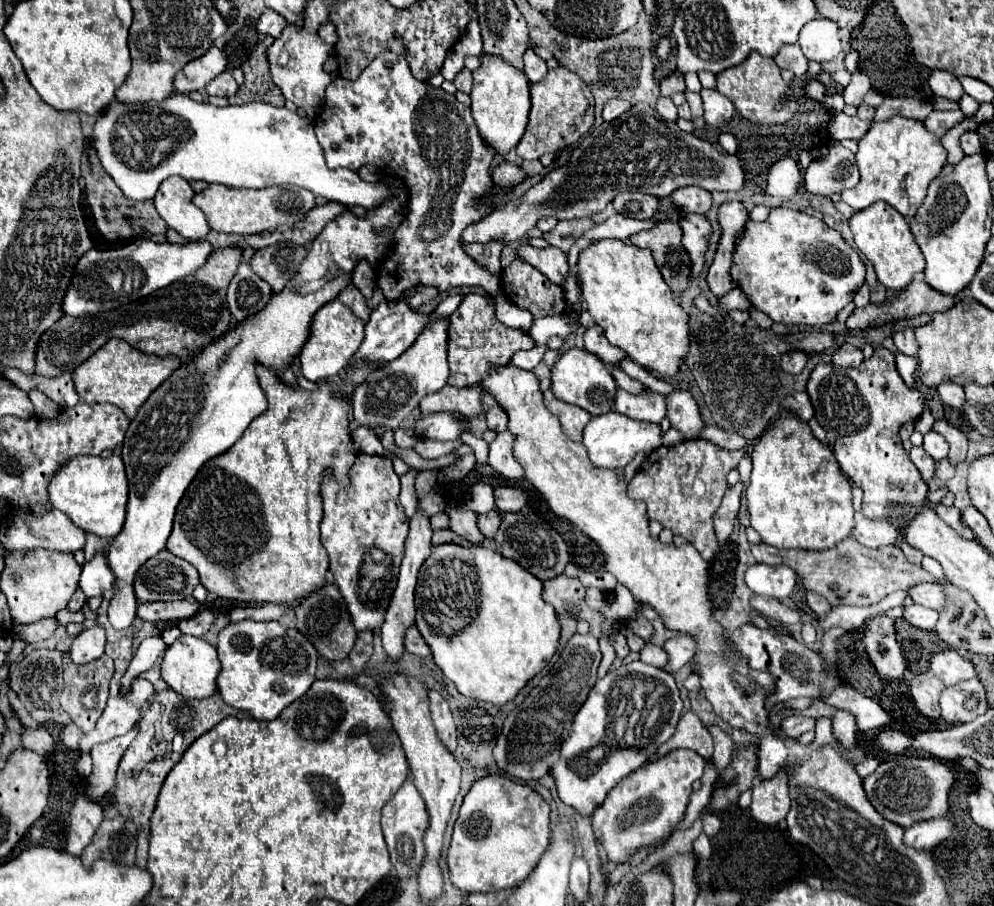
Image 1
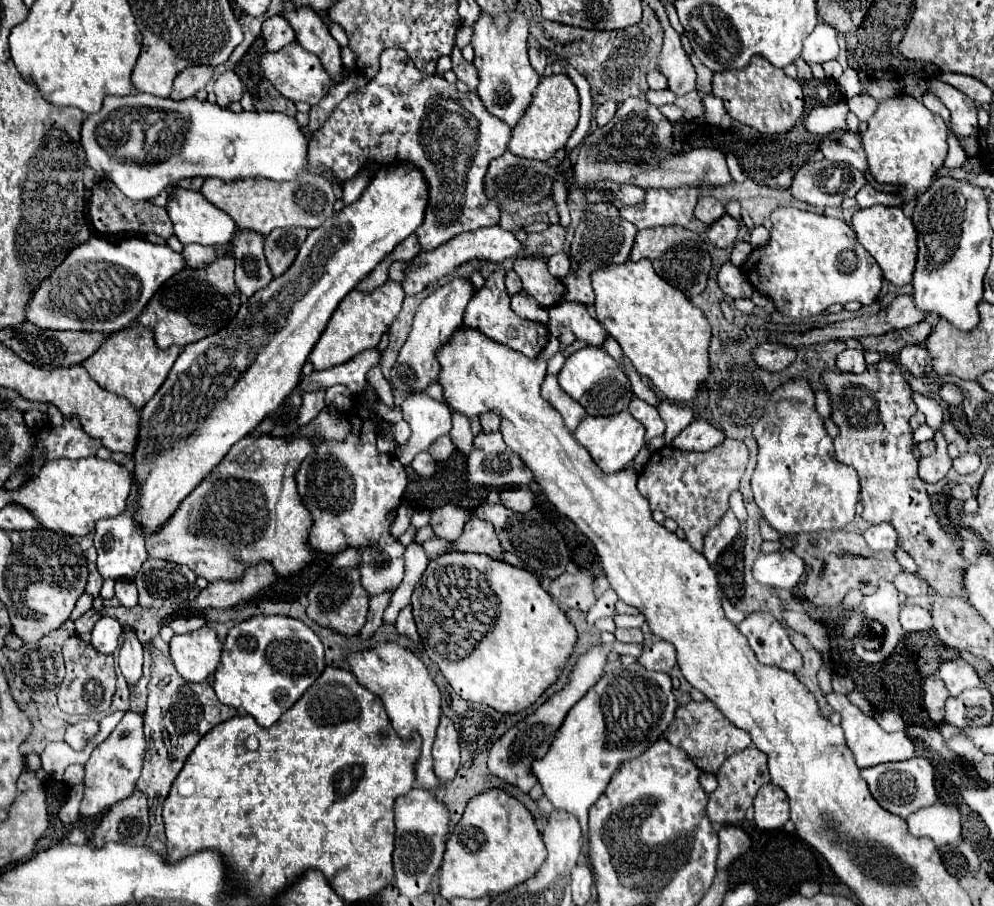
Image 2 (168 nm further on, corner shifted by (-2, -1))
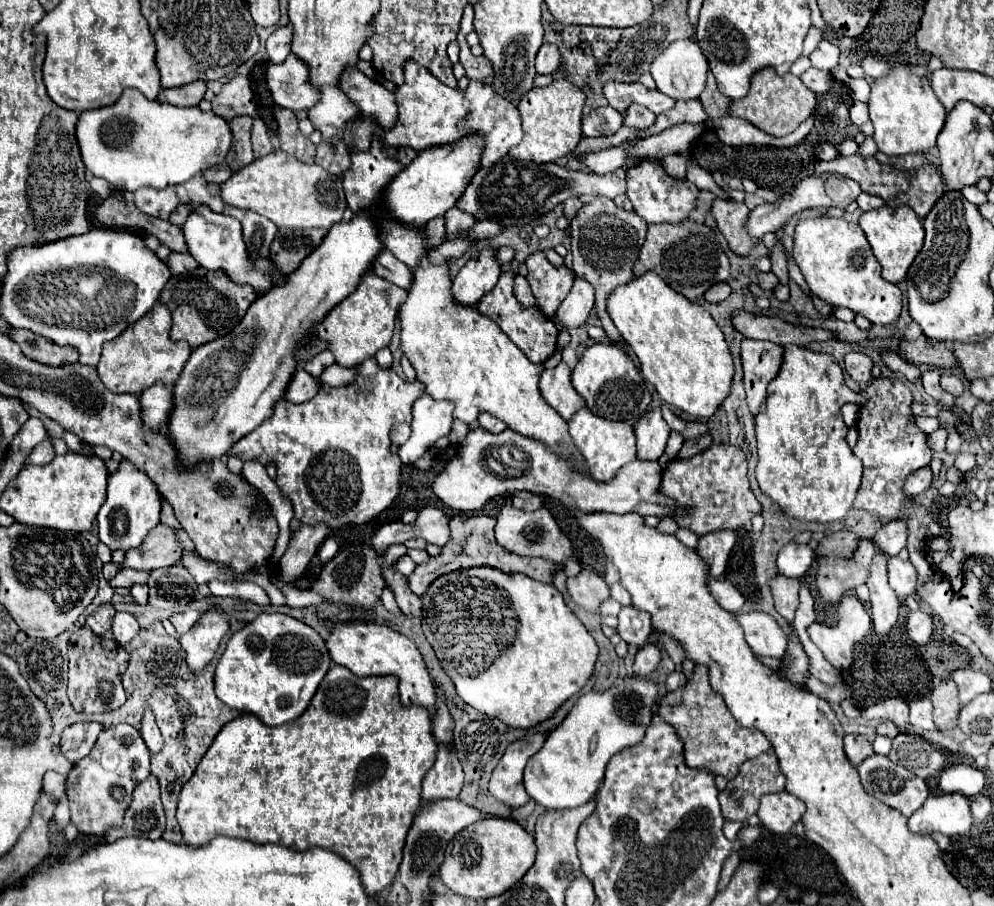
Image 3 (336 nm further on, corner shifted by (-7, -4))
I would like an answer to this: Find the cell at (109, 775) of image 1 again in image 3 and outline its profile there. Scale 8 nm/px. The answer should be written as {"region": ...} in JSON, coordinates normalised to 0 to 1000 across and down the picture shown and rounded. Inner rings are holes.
{"region":[[[130,799],[104,804],[90,834],[79,839],[67,857],[71,907],[81,921],[106,923],[110,914],[118,914],[124,909],[124,901],[132,890],[136,868],[150,854],[150,828],[140,806]]]}

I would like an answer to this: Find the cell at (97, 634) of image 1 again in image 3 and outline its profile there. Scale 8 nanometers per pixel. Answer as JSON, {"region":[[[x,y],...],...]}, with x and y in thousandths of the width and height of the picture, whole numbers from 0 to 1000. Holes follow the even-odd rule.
{"region":[[[118,675],[116,684],[114,684],[114,700],[120,711],[132,709],[140,700],[140,689],[138,689],[136,680],[130,675]]]}

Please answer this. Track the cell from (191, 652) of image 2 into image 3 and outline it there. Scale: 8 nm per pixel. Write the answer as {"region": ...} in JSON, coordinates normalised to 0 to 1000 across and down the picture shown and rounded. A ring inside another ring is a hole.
{"region":[[[210,671],[208,675],[202,678],[196,691],[180,704],[192,740],[204,740],[212,731],[222,704],[228,698],[230,682],[224,671]]]}

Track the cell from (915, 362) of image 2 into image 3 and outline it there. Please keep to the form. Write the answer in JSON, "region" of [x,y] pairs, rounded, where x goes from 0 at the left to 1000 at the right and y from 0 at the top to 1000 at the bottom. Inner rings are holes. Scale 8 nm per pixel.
{"region":[[[933,408],[929,411],[929,426],[931,426],[931,433],[941,442],[941,444],[947,444],[951,448],[959,448],[961,446],[961,439],[955,435],[955,433],[949,433],[945,428],[945,408]]]}

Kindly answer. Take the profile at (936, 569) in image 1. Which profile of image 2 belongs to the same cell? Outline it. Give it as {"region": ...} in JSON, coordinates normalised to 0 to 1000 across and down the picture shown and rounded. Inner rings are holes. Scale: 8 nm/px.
{"region":[[[902,604],[899,607],[899,611],[901,613],[901,616],[903,617],[903,620],[909,626],[909,629],[913,632],[922,632],[924,629],[924,626],[921,621],[921,619],[909,608],[906,604]]]}

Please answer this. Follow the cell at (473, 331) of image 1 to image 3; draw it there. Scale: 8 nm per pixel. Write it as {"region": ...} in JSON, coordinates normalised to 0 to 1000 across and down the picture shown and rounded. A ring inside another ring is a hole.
{"region":[[[506,300],[502,311],[500,311],[500,316],[482,331],[480,340],[486,347],[490,347],[492,351],[496,351],[502,358],[502,362],[526,386],[526,391],[536,402],[546,402],[558,389],[562,364],[560,364],[560,360],[552,351],[546,349],[546,344],[542,340],[538,340],[538,338],[536,340],[526,340],[520,333],[520,329],[516,325],[516,307],[518,307],[516,300]]]}

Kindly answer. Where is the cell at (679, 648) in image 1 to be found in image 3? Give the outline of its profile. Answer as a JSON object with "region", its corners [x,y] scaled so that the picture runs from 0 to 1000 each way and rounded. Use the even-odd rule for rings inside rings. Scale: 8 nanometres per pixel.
{"region":[[[647,713],[643,715],[641,724],[639,724],[639,733],[637,733],[637,744],[639,746],[653,746],[659,735],[663,733],[665,728],[665,720],[659,715],[659,713]]]}

